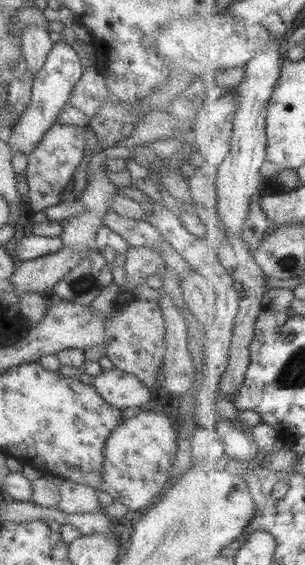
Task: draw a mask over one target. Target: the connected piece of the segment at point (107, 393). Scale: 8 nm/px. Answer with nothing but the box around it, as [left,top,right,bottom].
[92,368,157,410]

